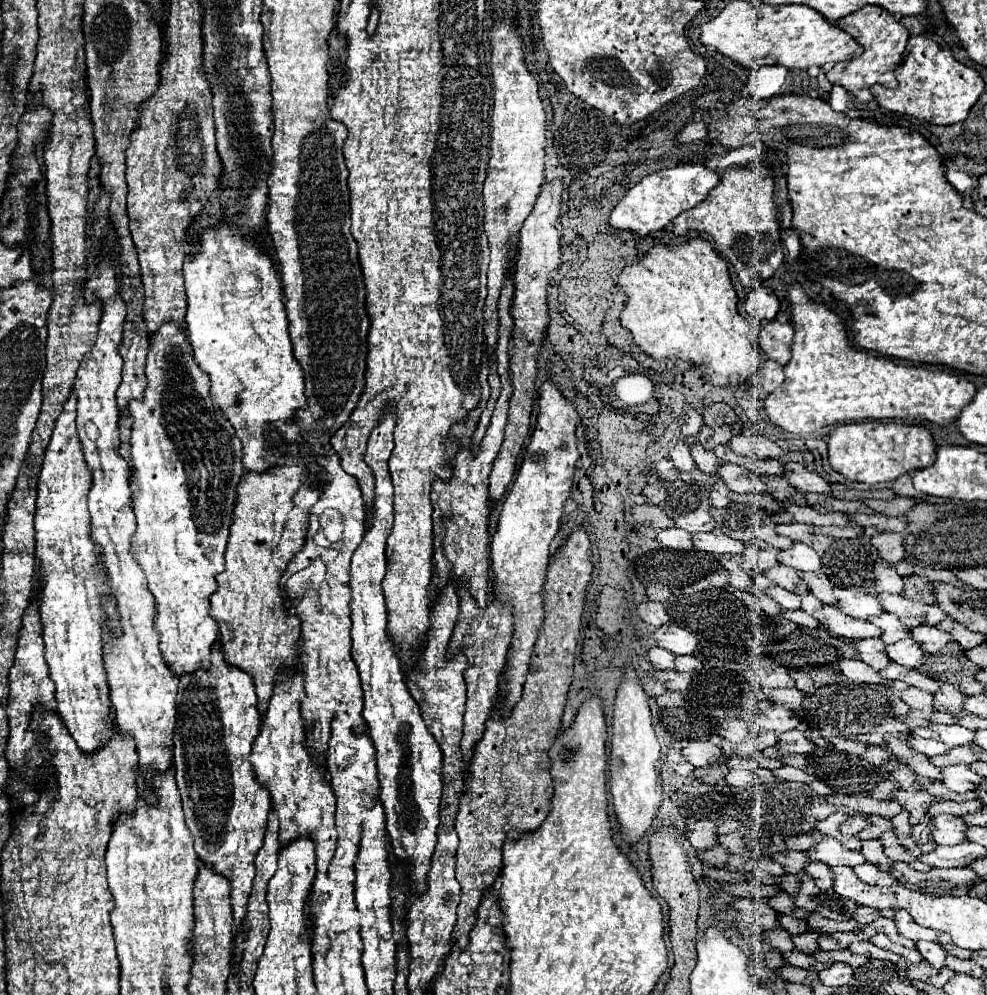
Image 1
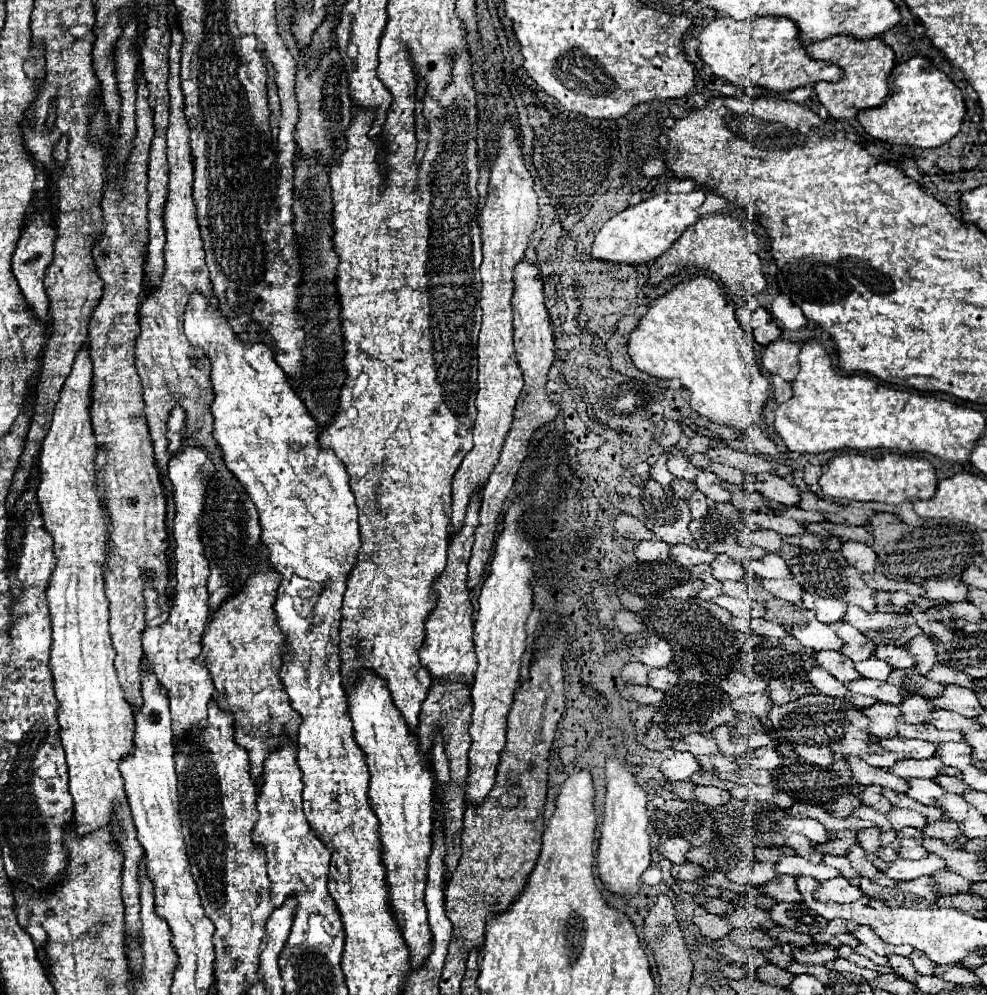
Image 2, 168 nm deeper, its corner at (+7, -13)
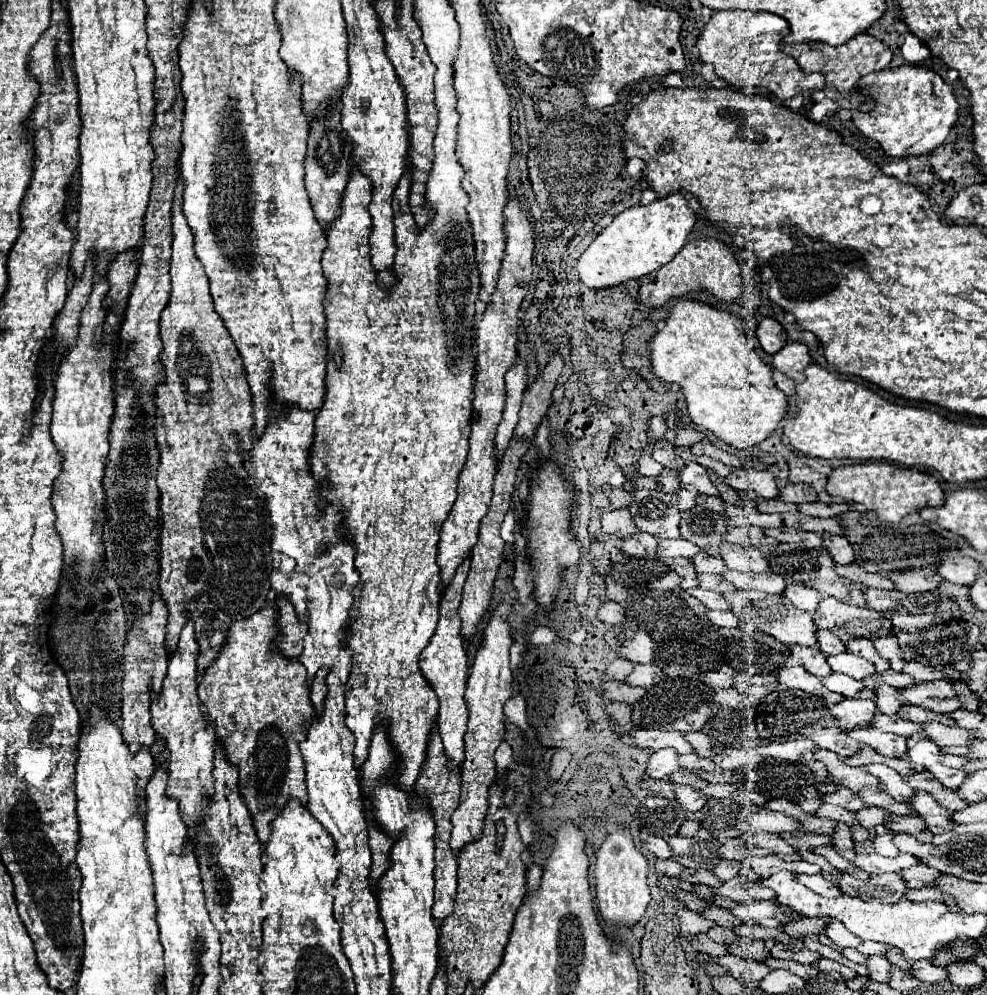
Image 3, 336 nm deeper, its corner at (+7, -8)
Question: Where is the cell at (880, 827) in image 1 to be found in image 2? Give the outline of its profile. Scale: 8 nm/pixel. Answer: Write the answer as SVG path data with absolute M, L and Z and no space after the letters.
M836 832L836 834L830 834L830 840L826 844L818 844L816 848L824 854L848 854L850 846L858 844L858 838L854 836L856 832Z

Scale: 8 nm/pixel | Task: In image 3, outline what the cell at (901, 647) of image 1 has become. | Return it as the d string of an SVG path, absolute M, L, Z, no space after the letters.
M838 653L838 655L828 657L826 661L834 673L844 673L858 681L864 679L866 675L876 673L874 665L870 665L866 659L860 659L858 655L852 655L852 653Z

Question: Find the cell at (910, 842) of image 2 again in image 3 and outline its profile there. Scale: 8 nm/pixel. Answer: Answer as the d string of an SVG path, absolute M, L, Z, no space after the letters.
M892 833L876 835L876 837L872 839L872 847L874 847L874 851L880 853L880 855L896 855L896 853L898 853L896 845L892 843Z

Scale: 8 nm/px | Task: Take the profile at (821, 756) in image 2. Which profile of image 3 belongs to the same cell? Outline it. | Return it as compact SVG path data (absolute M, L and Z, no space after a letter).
M810 739L789 740L786 742L773 741L766 746L757 747L757 751L764 759L773 758L778 761L796 762L800 755L812 751L814 746L814 742Z

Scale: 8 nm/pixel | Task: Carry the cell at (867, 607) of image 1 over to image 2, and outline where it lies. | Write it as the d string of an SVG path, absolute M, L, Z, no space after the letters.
M808 592L802 596L802 600L804 600L804 606L808 610L812 610L820 622L826 622L826 624L834 624L834 622L842 620L842 616L846 612L846 604L840 600L826 600L822 596L808 594Z

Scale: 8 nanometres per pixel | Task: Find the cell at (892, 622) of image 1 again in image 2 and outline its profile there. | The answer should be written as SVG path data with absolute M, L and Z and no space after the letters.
M840 624L836 632L838 632L838 636L846 642L846 644L842 646L842 650L840 650L844 656L852 658L854 662L866 660L866 658L872 658L872 656L874 656L876 644L874 644L864 632L860 632L858 628L854 628L854 626L850 626L850 624Z

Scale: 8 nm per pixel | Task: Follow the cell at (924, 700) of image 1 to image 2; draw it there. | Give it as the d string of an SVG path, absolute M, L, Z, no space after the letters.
M876 702L868 708L864 708L864 714L872 718L872 726L868 730L870 734L874 734L878 738L898 738L900 736L898 730L896 730L896 726L904 720L900 706Z

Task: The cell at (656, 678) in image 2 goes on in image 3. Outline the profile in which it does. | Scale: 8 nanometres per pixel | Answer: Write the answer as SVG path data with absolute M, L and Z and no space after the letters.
M648 663L648 665L634 665L632 673L626 677L624 683L628 685L634 685L634 687L652 687L654 683L658 683L658 679L662 677L662 669L654 663Z

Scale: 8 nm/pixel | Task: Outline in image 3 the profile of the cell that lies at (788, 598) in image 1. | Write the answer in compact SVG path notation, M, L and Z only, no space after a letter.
M688 589L686 593L690 593L692 597L696 597L704 607L708 609L730 609L730 605L724 601L724 597L720 593L714 591L704 591L704 589Z

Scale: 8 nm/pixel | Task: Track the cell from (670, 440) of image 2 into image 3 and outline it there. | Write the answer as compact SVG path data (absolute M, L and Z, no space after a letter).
M652 417L648 423L648 437L650 439L662 439L666 433L666 419L664 417Z

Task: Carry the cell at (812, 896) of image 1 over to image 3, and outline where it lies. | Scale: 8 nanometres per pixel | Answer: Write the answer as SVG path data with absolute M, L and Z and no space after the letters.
M754 901L754 903L738 903L730 913L744 923L756 923L762 927L782 927L788 921L798 919L798 915L786 915L786 911L778 911L772 901Z

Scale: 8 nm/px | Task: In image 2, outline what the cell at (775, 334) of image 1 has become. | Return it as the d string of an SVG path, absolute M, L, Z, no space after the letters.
M786 340L770 342L762 352L762 366L768 374L778 374L780 378L792 382L798 374L798 344Z

